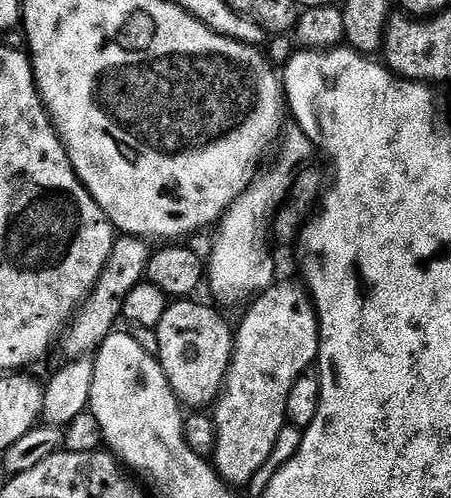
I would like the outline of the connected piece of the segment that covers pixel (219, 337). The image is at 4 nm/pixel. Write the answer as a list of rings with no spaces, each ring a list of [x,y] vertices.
[[[181,299],[172,302],[155,328],[157,335],[157,360],[159,366],[165,371],[167,382],[171,384],[171,390],[179,398],[184,406],[207,407],[223,393],[227,374],[233,365],[234,338],[231,327],[213,309],[201,303],[195,303],[193,299]]]

